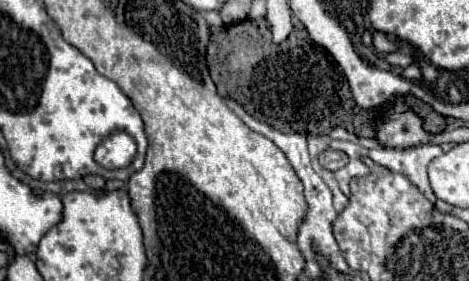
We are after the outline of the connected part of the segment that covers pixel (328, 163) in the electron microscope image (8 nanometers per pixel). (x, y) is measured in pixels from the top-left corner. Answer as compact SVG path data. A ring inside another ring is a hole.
M326 149L320 153L320 165L330 169L330 171L336 171L340 167L344 167L348 163L348 157L346 153L340 153L340 151L332 151L332 149Z

